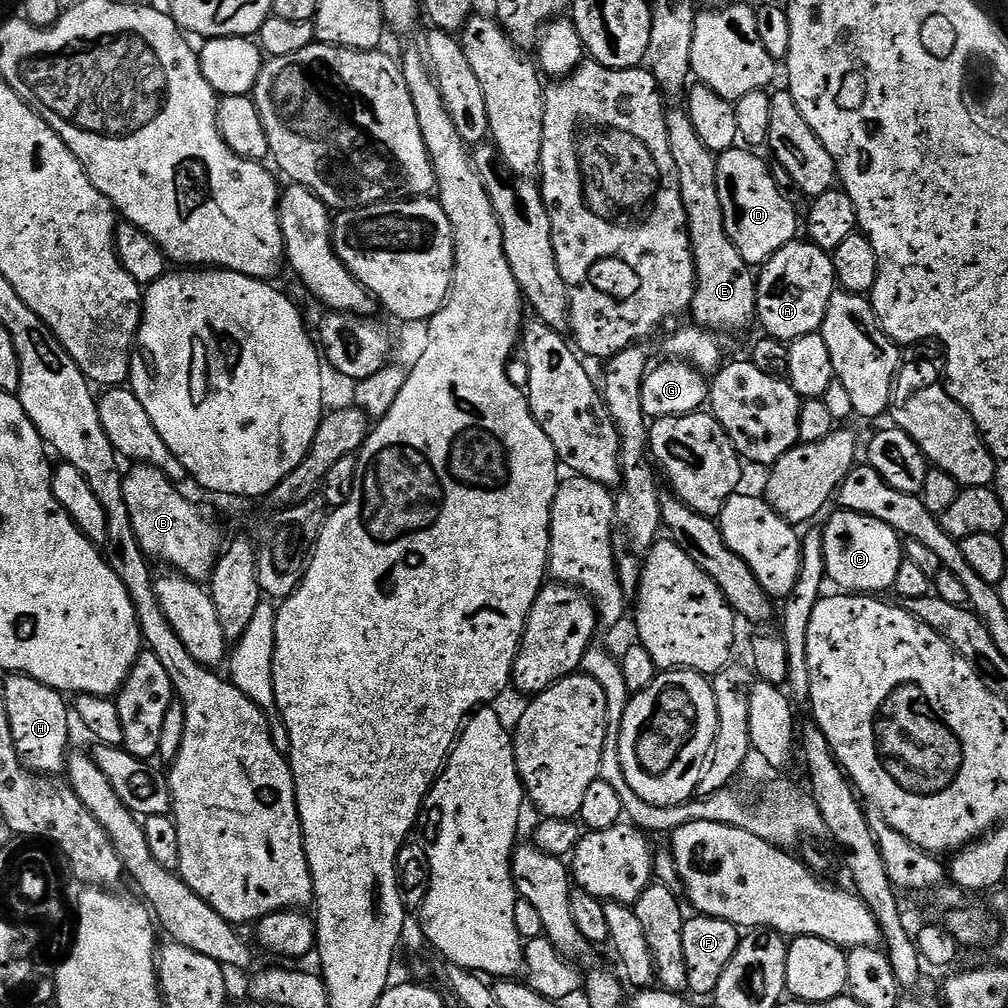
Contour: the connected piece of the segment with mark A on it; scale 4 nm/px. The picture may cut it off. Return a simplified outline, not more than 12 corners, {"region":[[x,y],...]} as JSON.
{"region":[[791,240],[759,269],[756,319],[775,340],[819,332],[831,255]]}

